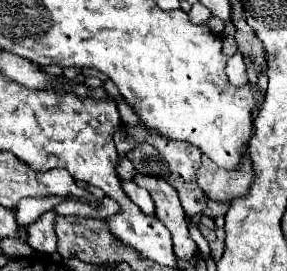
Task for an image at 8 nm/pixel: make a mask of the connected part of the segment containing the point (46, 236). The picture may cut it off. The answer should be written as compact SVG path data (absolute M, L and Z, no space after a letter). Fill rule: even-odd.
M50 209L42 213L34 223L22 225L28 233L28 245L40 253L54 253L56 251L56 233L54 233L56 211Z

